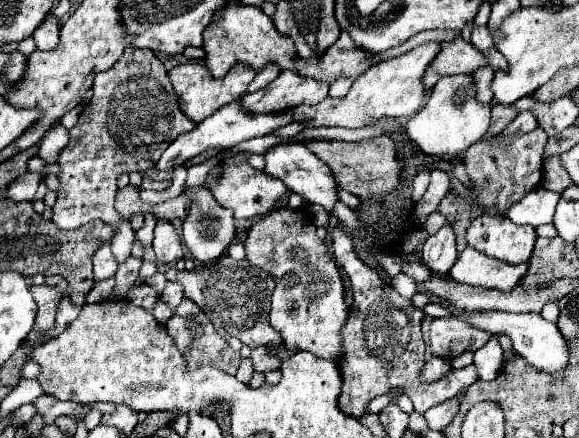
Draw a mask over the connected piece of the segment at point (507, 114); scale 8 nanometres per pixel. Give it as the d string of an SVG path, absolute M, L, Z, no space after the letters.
M493 105L491 111L491 127L487 131L487 135L495 135L499 131L503 131L515 117L517 117L517 109L515 105Z

